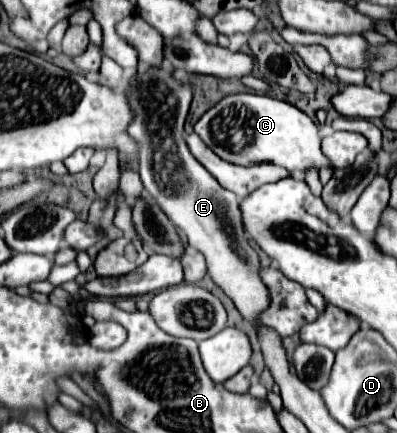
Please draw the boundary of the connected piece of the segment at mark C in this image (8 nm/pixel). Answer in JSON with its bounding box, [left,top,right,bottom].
[194,94,332,174]

